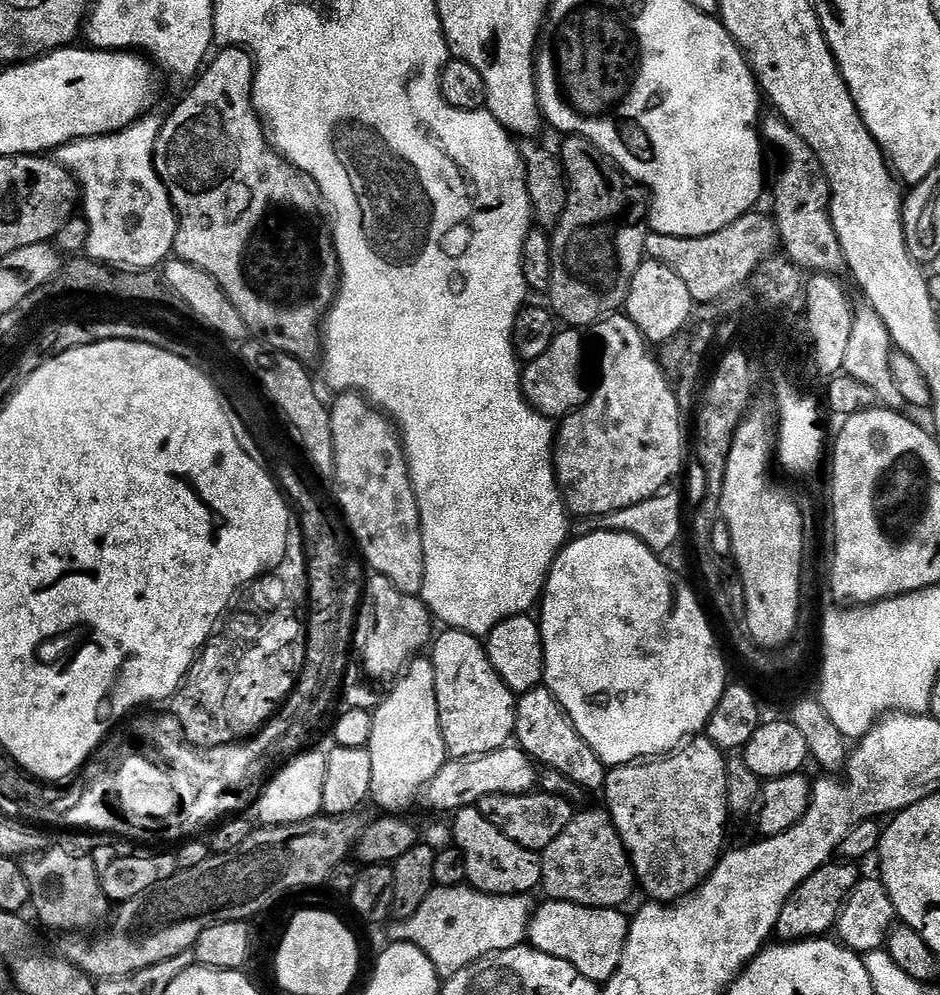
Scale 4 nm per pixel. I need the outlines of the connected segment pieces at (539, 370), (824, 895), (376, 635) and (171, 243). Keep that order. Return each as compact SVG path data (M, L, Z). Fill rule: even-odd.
M576 330L557 331L554 342L550 342L545 353L527 361L520 374L520 388L529 406L553 422L578 411L590 395L589 385L584 385L584 376L580 373L580 359L584 356L584 340L580 336L583 335Z
M829 862L823 864L806 882L802 882L790 894L786 906L782 906L782 914L778 914L778 922L774 933L775 939L780 942L795 942L797 940L815 940L829 935L836 927L836 919L840 917L842 906L848 896L858 886L862 879L857 865L852 862Z
M385 576L367 577L364 594L354 616L356 633L351 633L352 661L342 672L344 704L358 710L375 710L381 702L382 691L400 679L409 662L433 639L434 617L420 596L402 594Z
M149 114L140 117L121 132L72 140L55 149L54 158L71 172L78 185L82 204L84 200L82 217L89 224L89 237L83 249L87 259L97 260L99 264L119 266L124 270L156 270L173 255L176 247L176 205L156 168L156 143L160 141L161 123L161 117Z

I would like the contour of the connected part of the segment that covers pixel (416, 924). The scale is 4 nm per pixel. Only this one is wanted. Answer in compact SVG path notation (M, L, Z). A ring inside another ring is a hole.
M471 886L459 888L437 887L418 906L418 914L414 914L409 920L393 923L391 939L396 942L407 942L418 946L434 962L436 972L441 978L447 978L458 974L466 966L470 966L475 960L483 960L484 957L494 952L505 952L511 948L521 947L528 935L528 924L532 921L534 904L531 904L528 896L491 896L485 892L477 892Z

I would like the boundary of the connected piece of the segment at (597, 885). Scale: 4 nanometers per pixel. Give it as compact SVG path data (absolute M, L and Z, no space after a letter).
M585 807L585 812L577 811L573 815L570 826L566 826L566 830L562 830L562 834L558 834L558 838L554 838L554 842L550 842L550 846L546 846L542 853L542 859L540 865L542 866L542 892L545 892L545 897L548 900L561 900L562 902L570 902L571 904L577 904L578 906L586 906L587 908L620 908L624 906L624 903L632 896L632 891L637 891L638 885L636 883L636 873L632 871L632 859L629 858L628 852L624 849L624 843L622 838L618 834L618 830L614 826L611 816L607 811L601 810L600 812L596 808Z

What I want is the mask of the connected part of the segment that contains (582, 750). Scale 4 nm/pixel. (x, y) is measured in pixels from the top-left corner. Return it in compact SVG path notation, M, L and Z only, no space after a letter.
M535 688L517 699L514 740L537 765L558 770L558 774L566 774L566 778L582 786L585 793L599 793L603 789L609 769L600 761L598 754L594 754L594 750L586 746L586 742L580 737L578 730L548 688Z

